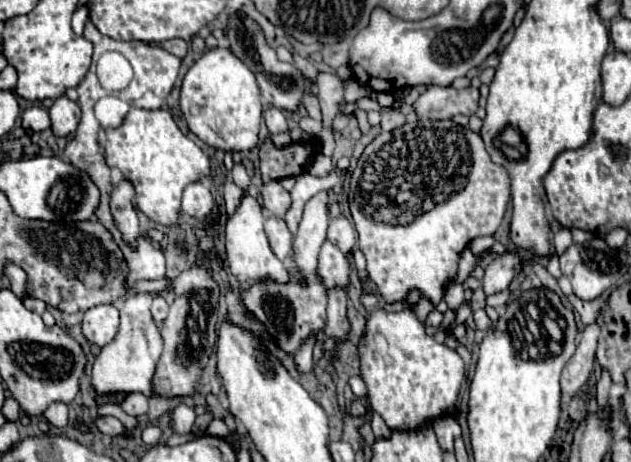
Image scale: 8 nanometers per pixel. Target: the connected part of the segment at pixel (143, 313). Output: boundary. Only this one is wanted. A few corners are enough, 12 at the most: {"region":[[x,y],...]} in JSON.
{"region":[[151,293],[119,303],[115,341],[93,363],[97,393],[151,397],[163,341]]}

